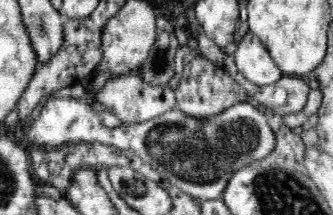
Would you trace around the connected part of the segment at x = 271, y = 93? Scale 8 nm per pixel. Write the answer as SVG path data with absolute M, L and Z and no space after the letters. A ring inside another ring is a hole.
M234 55L224 56L224 70L251 96L253 99L281 115L295 114L302 110L307 102L310 87L307 82L291 76L282 76L276 84L269 87L257 86L236 69Z

